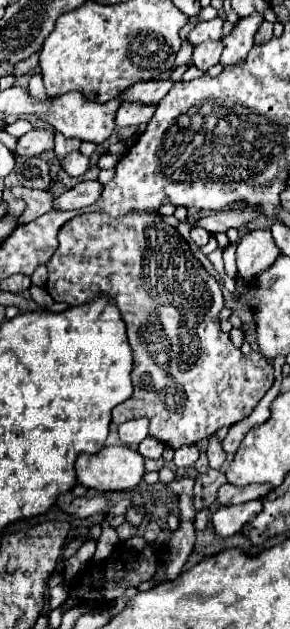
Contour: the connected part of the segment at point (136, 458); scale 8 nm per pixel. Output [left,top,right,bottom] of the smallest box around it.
[76,445,144,491]

